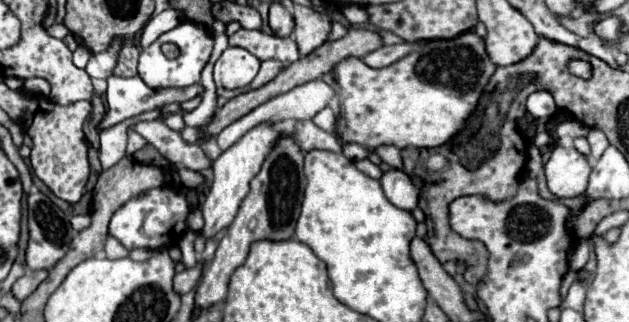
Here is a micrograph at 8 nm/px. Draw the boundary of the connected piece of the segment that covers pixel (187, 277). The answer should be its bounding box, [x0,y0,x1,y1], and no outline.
[174,262,202,296]

